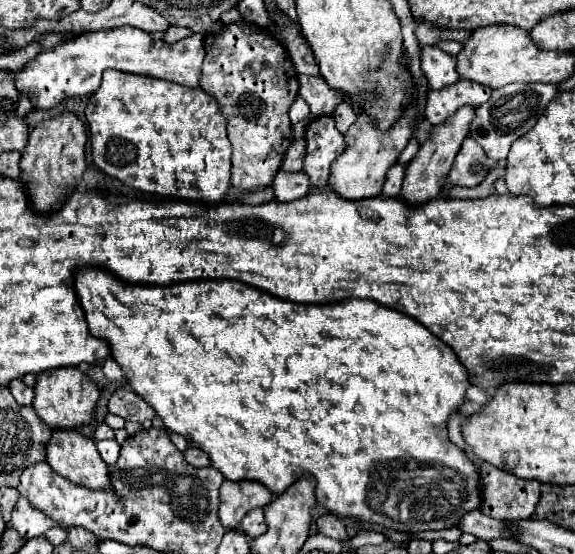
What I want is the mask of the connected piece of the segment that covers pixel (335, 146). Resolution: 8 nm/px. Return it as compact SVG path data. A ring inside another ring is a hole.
M313 117L305 131L305 143L303 171L309 175L311 189L323 189L331 163L345 151L343 135L337 131L333 117Z

